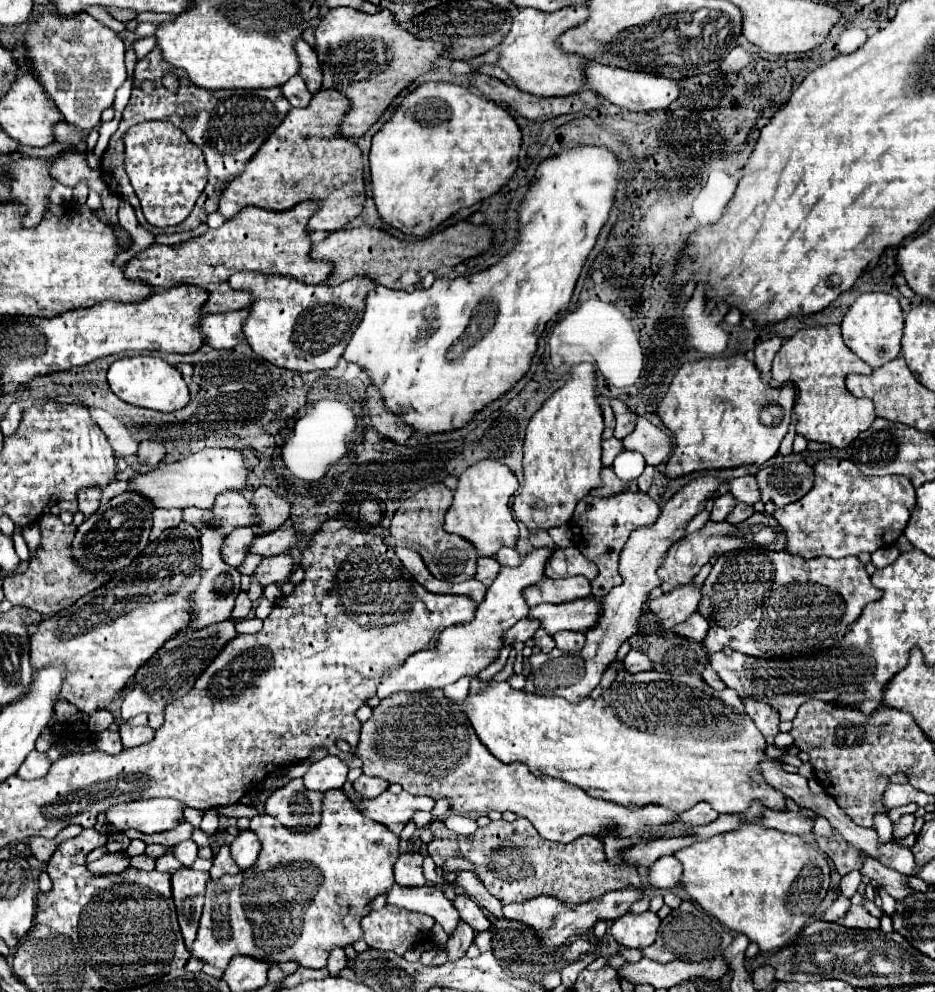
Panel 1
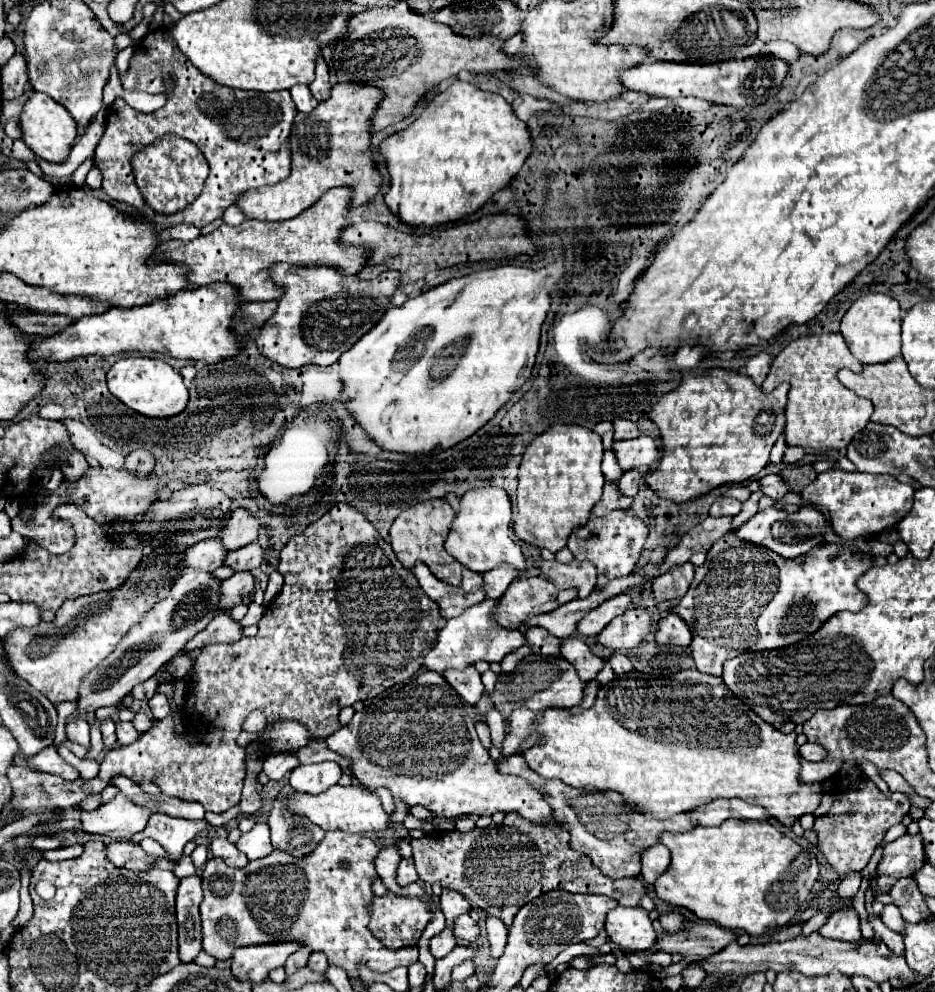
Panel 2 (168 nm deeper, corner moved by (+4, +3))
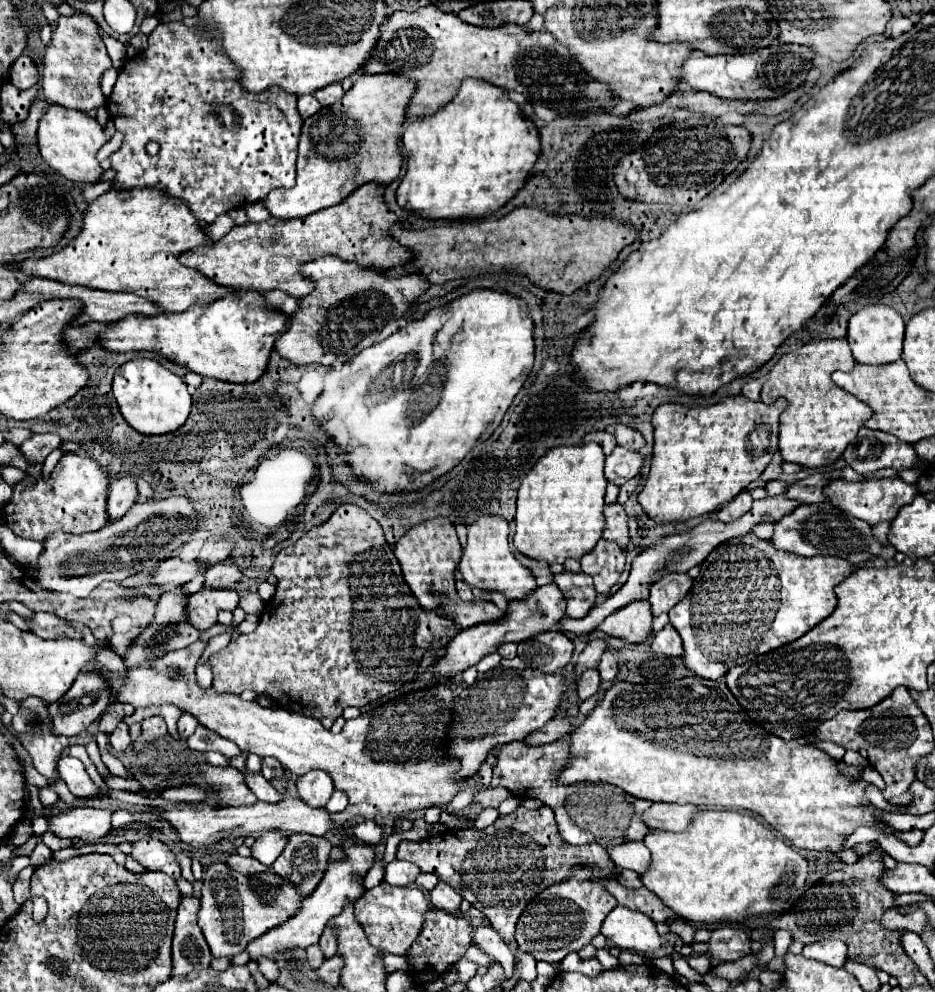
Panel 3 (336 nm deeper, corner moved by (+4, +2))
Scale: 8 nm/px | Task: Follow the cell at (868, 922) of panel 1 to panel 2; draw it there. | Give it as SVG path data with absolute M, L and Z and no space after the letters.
M842 908L836 910L830 920L820 928L820 934L826 938L838 938L838 940L860 940L860 916L854 908Z

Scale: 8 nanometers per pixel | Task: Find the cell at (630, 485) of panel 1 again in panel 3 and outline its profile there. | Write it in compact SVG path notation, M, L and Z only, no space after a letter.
M618 503L606 505L604 515L606 515L604 539L614 541L616 545L620 545L620 549L626 551L626 547L628 547L628 517L626 517L624 507Z

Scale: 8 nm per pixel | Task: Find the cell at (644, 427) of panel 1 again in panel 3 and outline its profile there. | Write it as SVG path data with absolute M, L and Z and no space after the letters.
M616 447L612 451L612 455L606 457L606 479L608 479L608 483L622 487L624 481L628 481L640 473L640 467L642 467L640 453Z

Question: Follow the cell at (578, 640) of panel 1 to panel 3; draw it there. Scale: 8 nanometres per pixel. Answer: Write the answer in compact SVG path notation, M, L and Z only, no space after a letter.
M588 669L582 673L582 677L578 679L578 697L580 701L590 699L600 687L600 675L596 673L596 669Z

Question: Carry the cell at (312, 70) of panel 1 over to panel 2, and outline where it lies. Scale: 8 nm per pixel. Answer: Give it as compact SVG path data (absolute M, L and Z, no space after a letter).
M322 56L316 60L316 78L308 86L316 100L326 100L330 96L330 80L328 80L328 64Z

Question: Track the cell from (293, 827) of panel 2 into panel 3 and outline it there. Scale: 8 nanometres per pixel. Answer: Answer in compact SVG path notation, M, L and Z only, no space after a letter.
M296 833L290 837L286 849L274 861L272 869L292 885L296 883L296 889L300 889L302 897L306 897L322 881L328 867L330 849L332 845L324 837Z

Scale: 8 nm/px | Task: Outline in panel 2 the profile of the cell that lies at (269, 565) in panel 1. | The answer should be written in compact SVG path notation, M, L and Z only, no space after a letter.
M238 572L232 578L222 582L220 590L220 610L228 610L242 602L244 596L252 594L254 590L254 574L252 572Z

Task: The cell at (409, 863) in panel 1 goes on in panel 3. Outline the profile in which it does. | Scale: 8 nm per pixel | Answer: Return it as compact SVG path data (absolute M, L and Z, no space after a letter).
M394 859L384 871L384 881L390 885L404 887L404 885L412 885L414 879L418 877L418 873L420 873L420 869L414 863Z

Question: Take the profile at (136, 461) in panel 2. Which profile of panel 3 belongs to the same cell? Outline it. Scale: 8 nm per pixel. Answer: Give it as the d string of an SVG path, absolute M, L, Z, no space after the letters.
M126 475L114 483L110 483L108 491L108 501L106 501L106 511L108 511L108 521L116 521L124 517L124 513L134 505L136 501L136 477Z

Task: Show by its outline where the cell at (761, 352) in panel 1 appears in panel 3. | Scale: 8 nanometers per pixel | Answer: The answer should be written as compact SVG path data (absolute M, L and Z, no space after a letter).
M752 379L752 381L748 381L748 385L742 387L742 395L748 397L750 401L760 401L760 387L762 387L762 383L758 379Z

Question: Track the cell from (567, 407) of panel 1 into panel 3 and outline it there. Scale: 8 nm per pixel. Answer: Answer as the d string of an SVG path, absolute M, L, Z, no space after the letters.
M588 443L582 447L550 449L518 489L516 551L546 563L564 563L566 559L580 561L580 557L590 553L602 539L606 483L600 445Z

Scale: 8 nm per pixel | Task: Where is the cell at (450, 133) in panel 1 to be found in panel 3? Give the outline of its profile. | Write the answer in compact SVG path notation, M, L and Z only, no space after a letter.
M464 79L452 103L430 117L410 121L402 135L408 169L398 187L398 205L428 219L484 217L506 205L526 183L538 155L540 137L534 121L522 115L522 109L496 85L480 79Z

